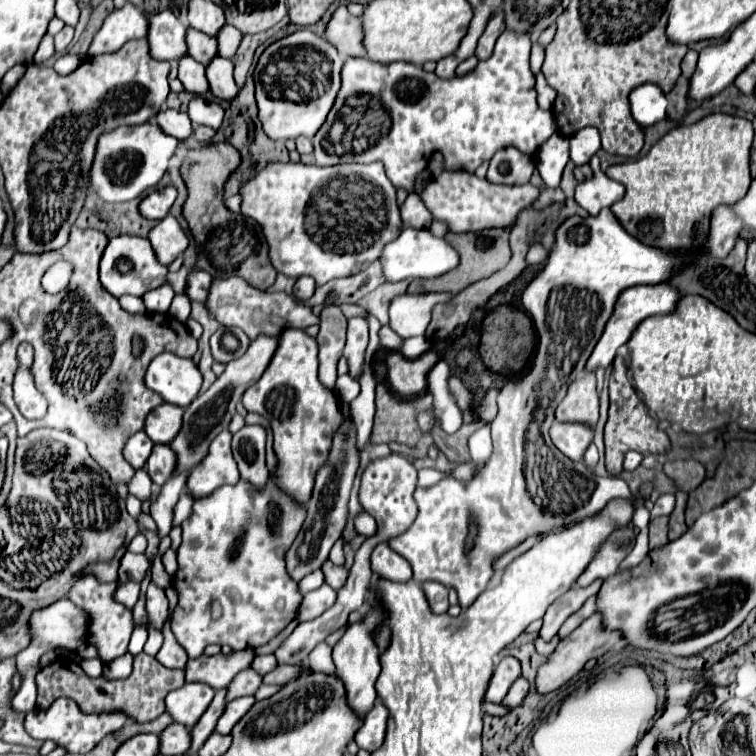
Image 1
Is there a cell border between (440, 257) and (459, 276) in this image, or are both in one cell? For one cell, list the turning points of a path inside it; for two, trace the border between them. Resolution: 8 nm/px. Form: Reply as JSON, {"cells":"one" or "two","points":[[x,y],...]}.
{"cells":"two","points":[[411,280],[439,277],[454,269],[455,266],[458,266],[458,252],[444,238]]}

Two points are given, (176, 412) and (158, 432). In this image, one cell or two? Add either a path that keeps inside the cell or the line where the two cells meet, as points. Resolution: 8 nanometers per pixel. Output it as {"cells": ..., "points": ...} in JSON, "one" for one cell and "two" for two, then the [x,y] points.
{"cells":"one","points":[[156,430]]}

